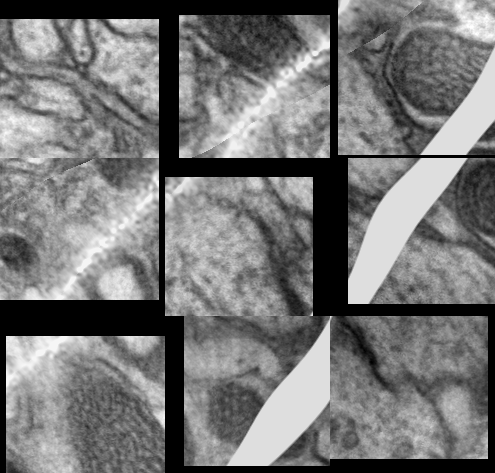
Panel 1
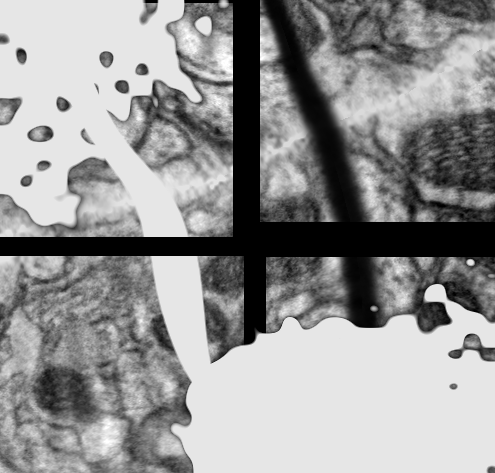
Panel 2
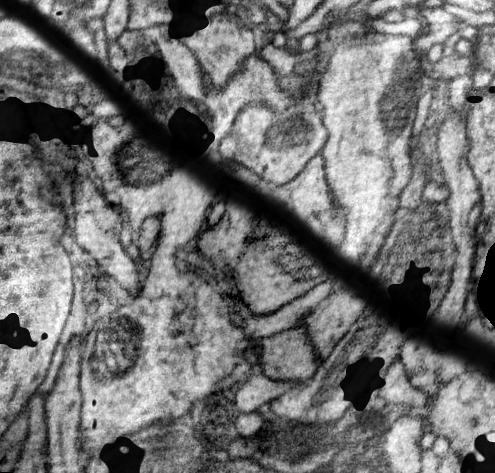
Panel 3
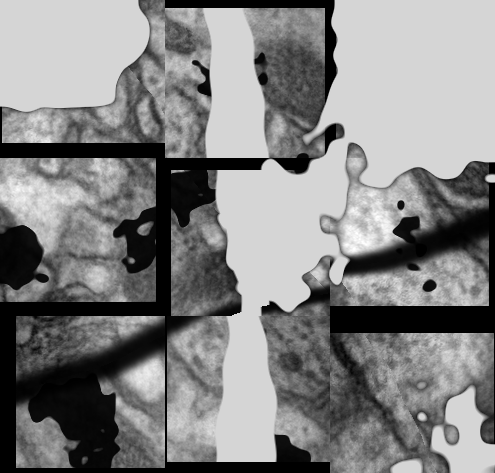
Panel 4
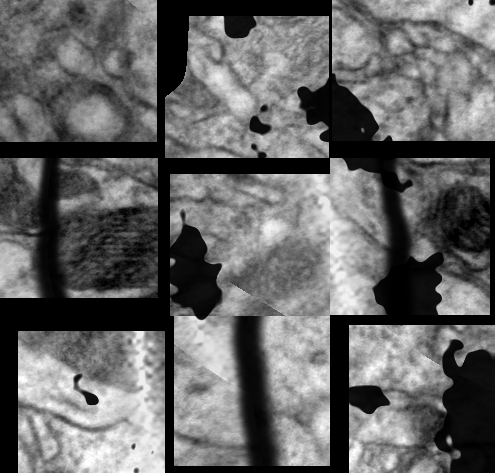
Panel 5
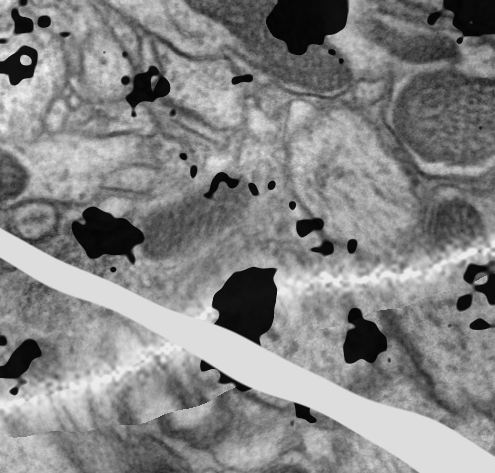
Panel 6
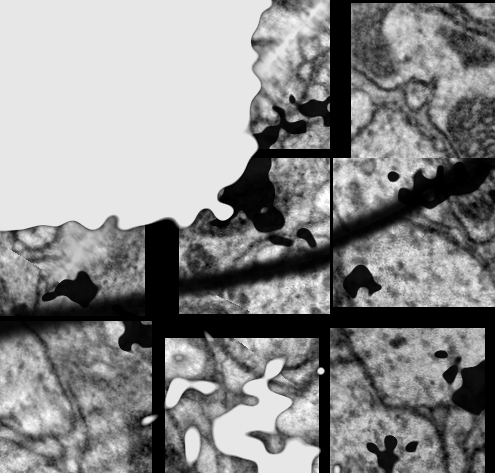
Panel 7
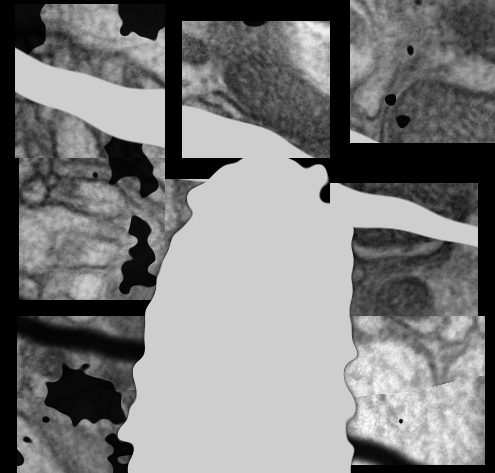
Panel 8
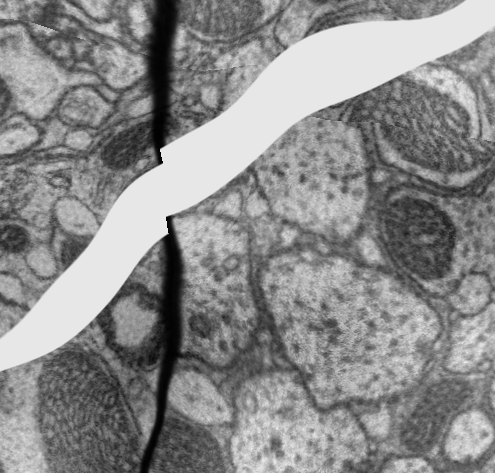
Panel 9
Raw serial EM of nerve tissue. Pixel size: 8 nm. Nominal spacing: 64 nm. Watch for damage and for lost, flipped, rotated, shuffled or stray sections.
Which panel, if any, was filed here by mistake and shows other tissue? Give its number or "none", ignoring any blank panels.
3

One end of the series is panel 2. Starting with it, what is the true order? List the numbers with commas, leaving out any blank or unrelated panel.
2, 7, 5, 6, 1, 8, 4, 9

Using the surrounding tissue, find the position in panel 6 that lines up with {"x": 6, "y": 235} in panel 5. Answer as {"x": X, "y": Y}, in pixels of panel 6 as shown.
{"x": 302, "y": 96}

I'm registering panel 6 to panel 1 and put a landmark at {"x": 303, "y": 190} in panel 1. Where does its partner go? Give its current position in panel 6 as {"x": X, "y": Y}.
{"x": 343, "y": 219}

